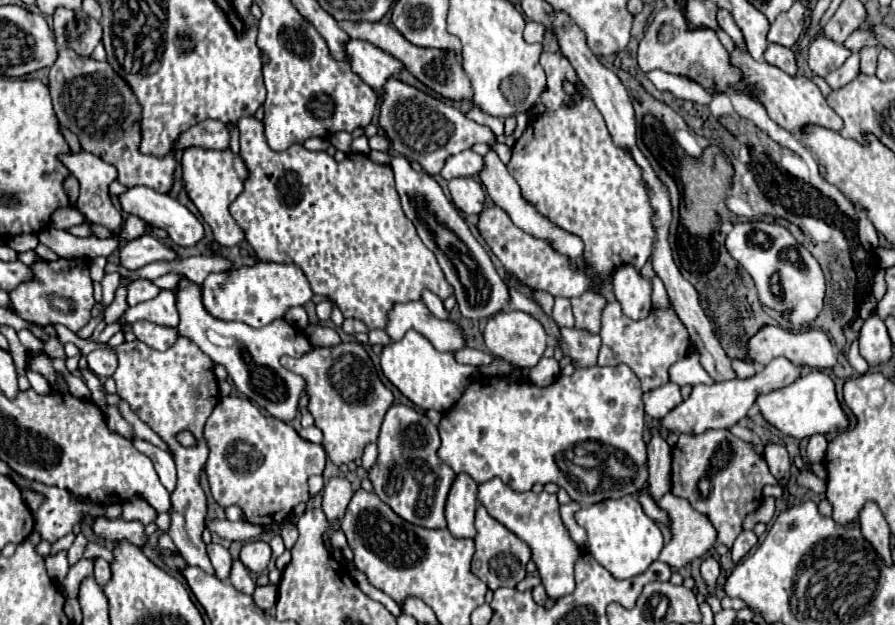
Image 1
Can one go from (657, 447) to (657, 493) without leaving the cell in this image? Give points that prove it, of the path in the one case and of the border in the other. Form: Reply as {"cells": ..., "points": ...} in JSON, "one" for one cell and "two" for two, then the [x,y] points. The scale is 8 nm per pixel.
{"cells":"one","points":[[663,466]]}

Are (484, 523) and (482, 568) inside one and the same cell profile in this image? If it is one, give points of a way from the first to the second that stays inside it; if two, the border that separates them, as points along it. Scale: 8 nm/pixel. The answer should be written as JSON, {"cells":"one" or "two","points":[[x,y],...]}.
{"cells":"one","points":[[494,545]]}

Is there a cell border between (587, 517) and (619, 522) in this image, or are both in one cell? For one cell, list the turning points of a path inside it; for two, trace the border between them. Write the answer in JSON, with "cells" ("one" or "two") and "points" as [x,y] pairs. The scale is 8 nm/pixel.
{"cells":"one","points":[[608,524]]}

